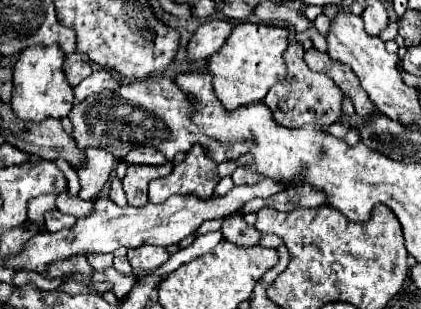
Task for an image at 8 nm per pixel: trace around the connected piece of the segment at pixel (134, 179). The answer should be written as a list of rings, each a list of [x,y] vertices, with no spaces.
[[[171,163],[165,165],[129,165],[123,177],[123,189],[129,205],[143,207],[147,203],[147,185],[157,177],[167,177],[173,171]]]

